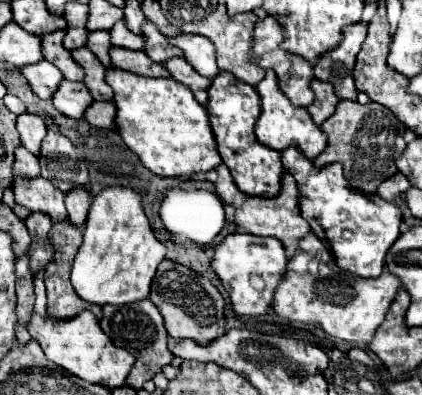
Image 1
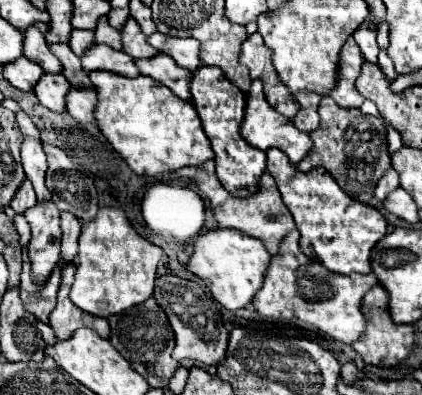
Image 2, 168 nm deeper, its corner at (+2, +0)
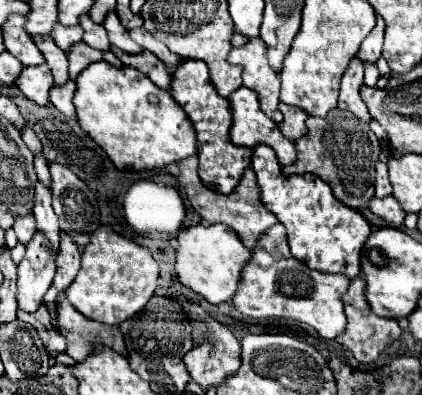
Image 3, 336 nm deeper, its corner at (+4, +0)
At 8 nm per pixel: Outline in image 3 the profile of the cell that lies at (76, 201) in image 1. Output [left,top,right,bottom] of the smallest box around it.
[44,232,80,326]

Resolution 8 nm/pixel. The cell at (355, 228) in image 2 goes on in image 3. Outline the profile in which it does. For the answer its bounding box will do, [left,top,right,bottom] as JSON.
[252,144,372,278]

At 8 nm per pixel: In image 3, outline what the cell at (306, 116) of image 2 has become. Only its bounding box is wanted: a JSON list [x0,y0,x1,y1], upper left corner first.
[278,102,308,140]

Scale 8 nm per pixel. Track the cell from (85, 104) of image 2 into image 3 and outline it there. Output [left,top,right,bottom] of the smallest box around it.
[50,80,76,116]

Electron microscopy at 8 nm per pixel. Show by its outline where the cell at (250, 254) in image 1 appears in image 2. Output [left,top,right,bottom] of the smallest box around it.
[186,228,270,310]

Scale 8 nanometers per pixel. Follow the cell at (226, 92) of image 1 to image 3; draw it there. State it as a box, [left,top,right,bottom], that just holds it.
[172,60,252,194]

